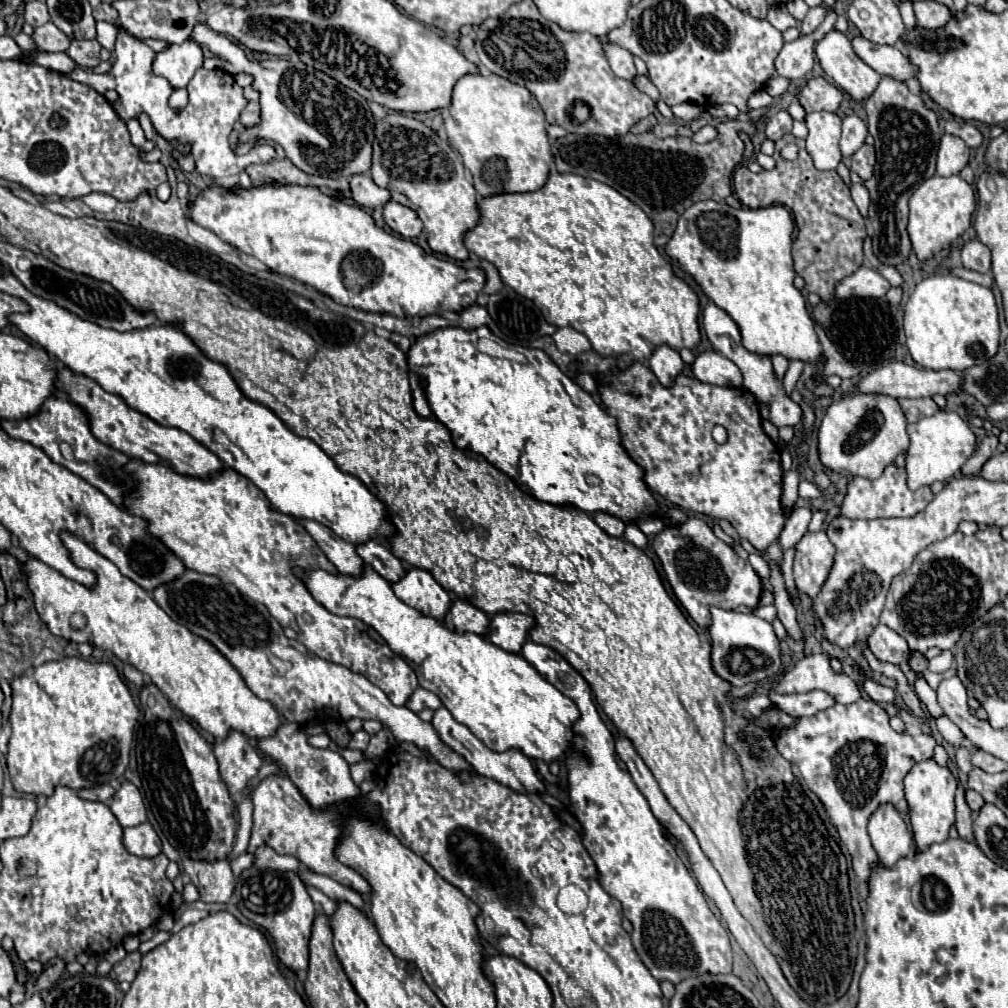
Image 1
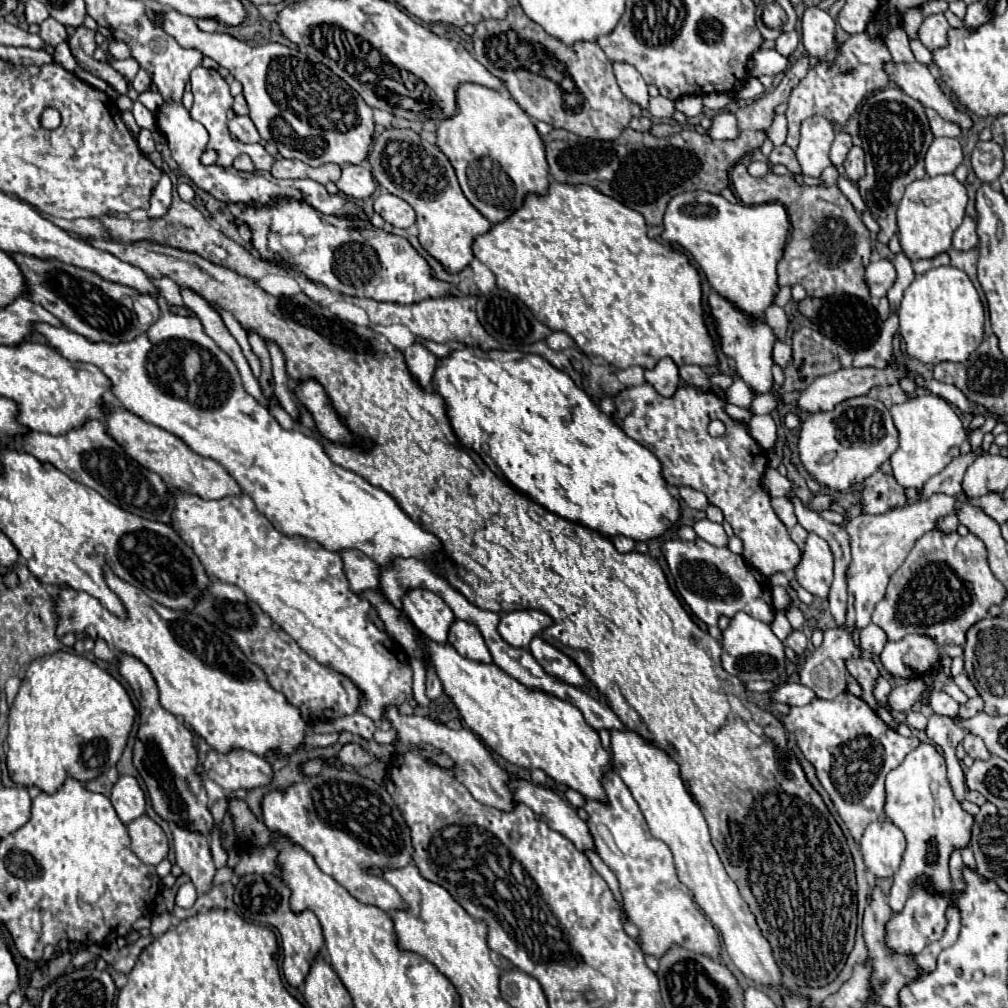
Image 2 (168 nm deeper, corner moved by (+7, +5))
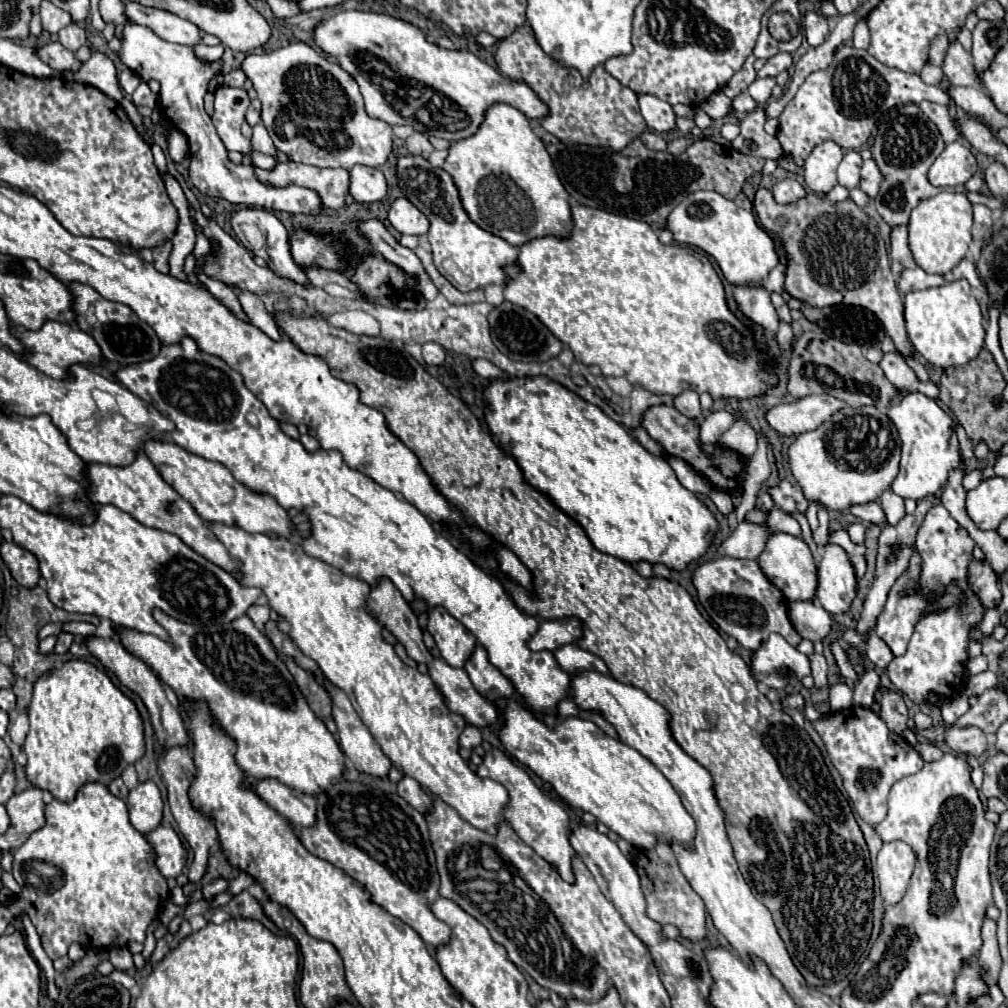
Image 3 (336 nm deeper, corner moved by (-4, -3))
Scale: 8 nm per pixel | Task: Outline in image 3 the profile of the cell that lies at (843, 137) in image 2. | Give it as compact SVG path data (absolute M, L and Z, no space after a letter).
M848 150L844 160L838 166L838 184L852 190L860 184L860 166L862 166L862 158L856 150Z

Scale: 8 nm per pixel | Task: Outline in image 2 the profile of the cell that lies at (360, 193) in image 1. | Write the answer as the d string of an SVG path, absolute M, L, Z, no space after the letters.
M349 164L349 166L343 168L343 174L337 182L337 188L351 198L365 200L375 192L377 182L375 182L375 178L371 176L371 170L365 164L359 164L359 166Z

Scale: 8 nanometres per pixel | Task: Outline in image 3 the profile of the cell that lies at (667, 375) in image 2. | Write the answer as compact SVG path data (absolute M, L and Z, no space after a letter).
M686 390L682 392L680 396L674 398L674 408L678 412L682 412L684 416L688 416L690 420L696 420L696 418L702 418L702 408L700 408L700 400L698 400L698 394L694 390Z

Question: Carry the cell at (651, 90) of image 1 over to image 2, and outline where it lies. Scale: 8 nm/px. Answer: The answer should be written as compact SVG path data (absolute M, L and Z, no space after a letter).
M649 98L649 112L657 118L669 118L675 112L675 106L667 98Z

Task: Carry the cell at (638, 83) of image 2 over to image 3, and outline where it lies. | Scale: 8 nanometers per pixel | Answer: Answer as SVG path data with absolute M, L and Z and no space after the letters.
M640 94L638 104L640 104L640 112L648 128L660 134L672 132L676 128L676 114L672 112L672 106L668 102L662 102L654 98L652 94Z

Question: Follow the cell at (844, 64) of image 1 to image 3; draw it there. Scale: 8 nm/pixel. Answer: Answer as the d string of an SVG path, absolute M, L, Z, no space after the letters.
M804 12L802 16L802 28L804 28L804 36L808 40L810 46L820 46L826 36L828 36L828 20L816 12Z

